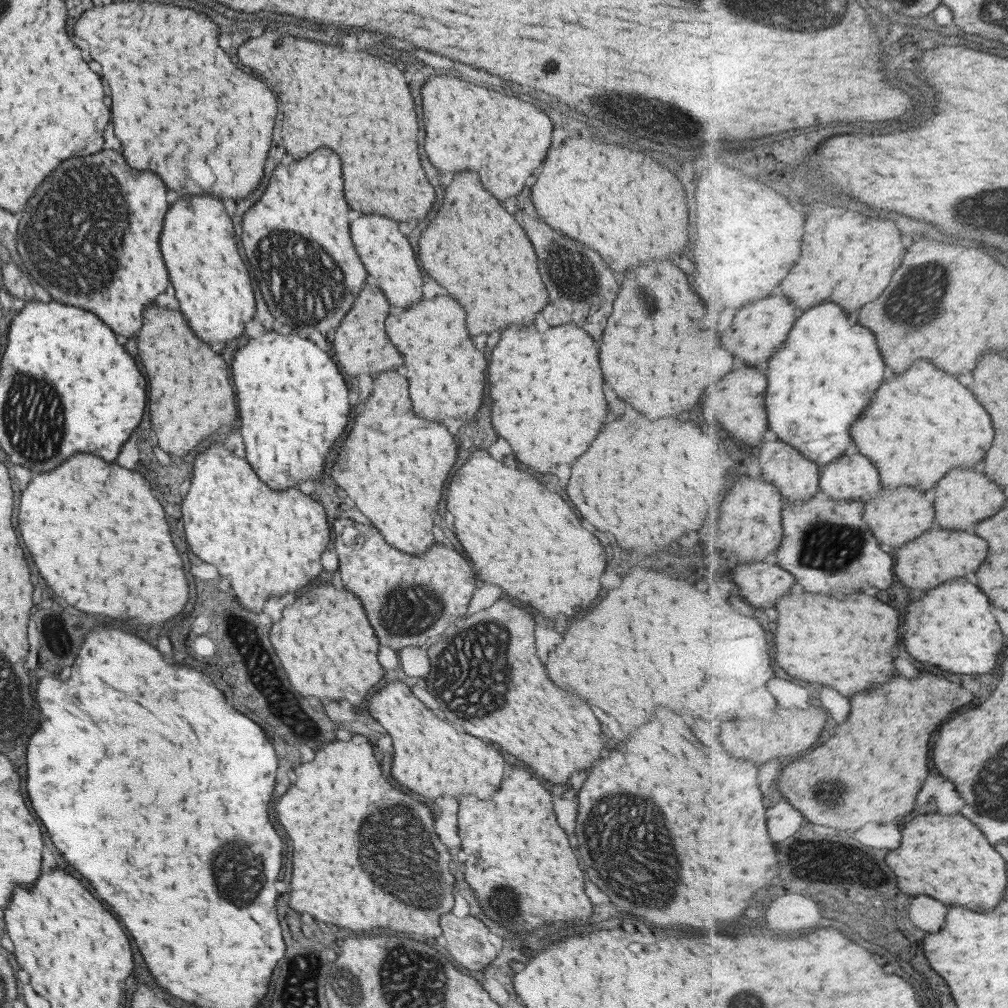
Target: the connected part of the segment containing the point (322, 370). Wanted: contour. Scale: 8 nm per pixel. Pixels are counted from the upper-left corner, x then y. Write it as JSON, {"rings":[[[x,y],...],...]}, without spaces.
{"rings":[[[266,332],[262,338],[250,340],[242,350],[234,354],[232,378],[238,396],[240,428],[246,444],[246,460],[262,482],[272,490],[298,487],[302,480],[321,480],[332,448],[338,438],[346,434],[350,418],[348,386],[338,370],[338,366],[310,340],[296,334],[284,336],[276,332]]]}

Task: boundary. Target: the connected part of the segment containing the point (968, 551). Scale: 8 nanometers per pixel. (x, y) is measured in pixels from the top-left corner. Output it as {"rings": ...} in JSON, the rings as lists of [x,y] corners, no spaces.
{"rings":[[[937,525],[924,538],[913,540],[902,546],[900,550],[898,551],[896,574],[902,578],[902,582],[906,586],[930,592],[945,582],[968,576],[972,572],[978,572],[980,566],[988,558],[990,542],[976,536],[976,534],[970,534],[970,532],[954,532],[954,530],[948,532],[948,530]]]}

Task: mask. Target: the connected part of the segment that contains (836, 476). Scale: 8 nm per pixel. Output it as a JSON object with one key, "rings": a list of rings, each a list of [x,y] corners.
{"rings":[[[859,451],[849,452],[822,468],[821,488],[834,500],[863,500],[868,503],[883,490],[883,476],[876,464]]]}

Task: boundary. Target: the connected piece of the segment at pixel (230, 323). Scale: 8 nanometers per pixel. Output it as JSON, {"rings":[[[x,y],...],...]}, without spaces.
{"rings":[[[212,196],[180,198],[164,221],[160,250],[170,282],[190,328],[208,344],[228,344],[244,334],[246,322],[254,318],[256,302],[252,280],[238,254],[234,226],[224,204]]]}

